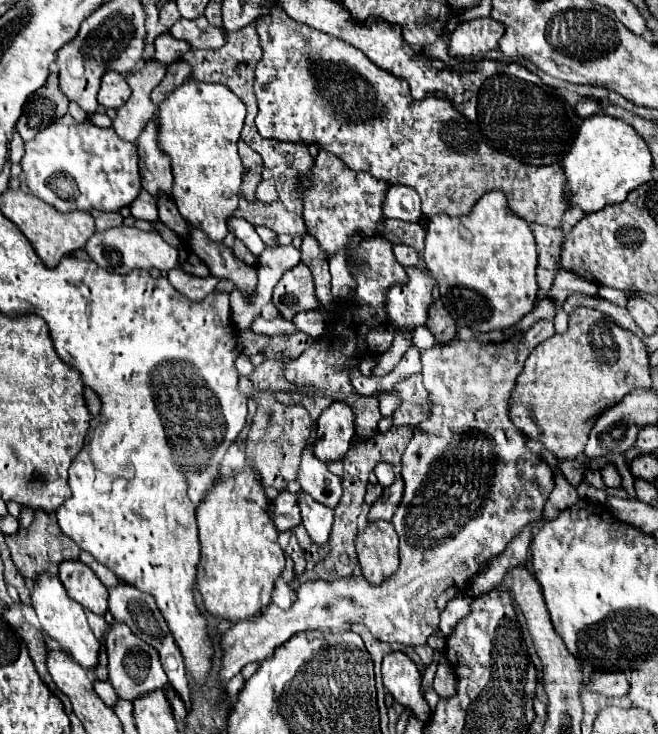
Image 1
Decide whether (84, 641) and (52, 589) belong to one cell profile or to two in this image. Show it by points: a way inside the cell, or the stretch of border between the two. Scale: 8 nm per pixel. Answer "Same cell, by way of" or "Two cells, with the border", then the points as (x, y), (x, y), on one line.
Same cell, by way of (81, 633)

